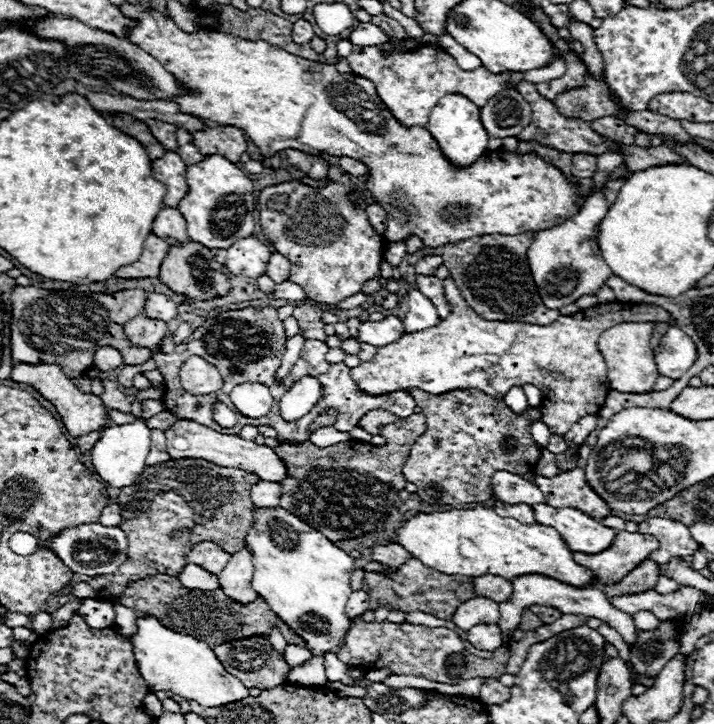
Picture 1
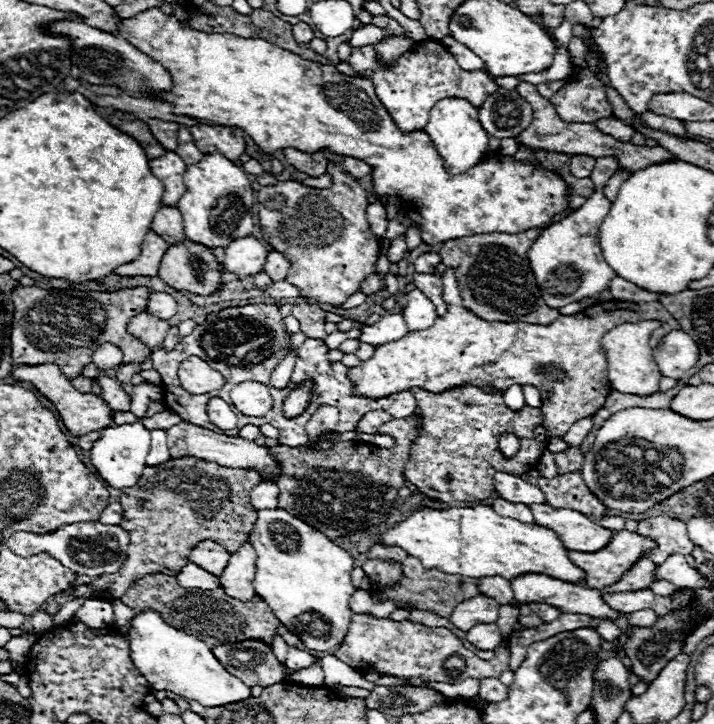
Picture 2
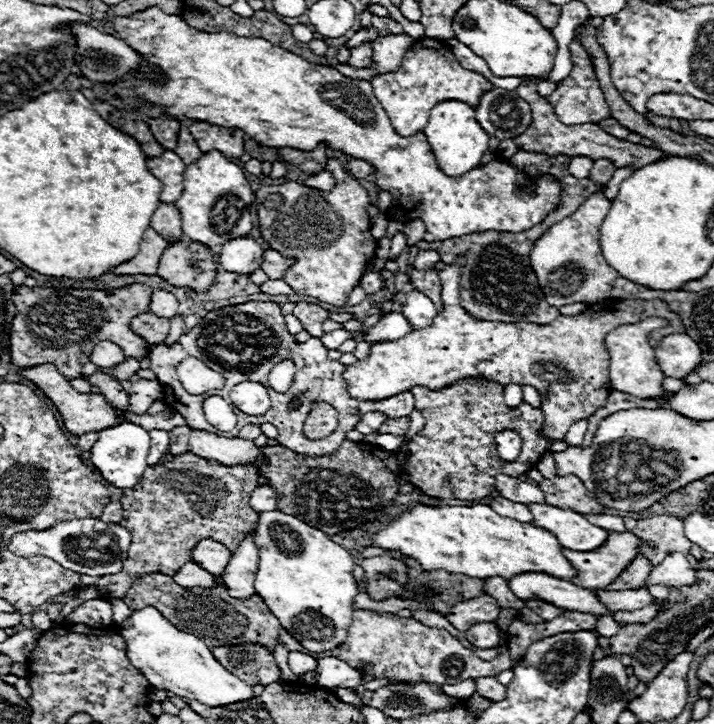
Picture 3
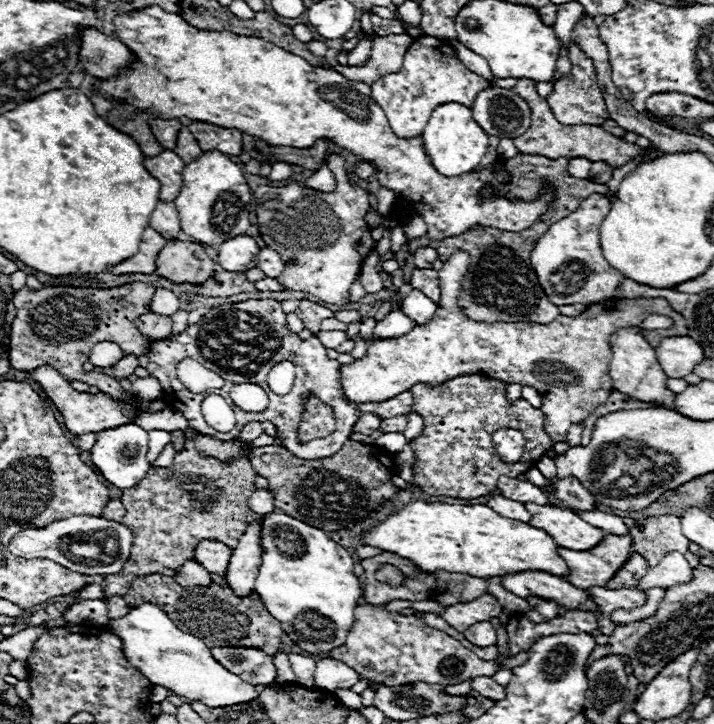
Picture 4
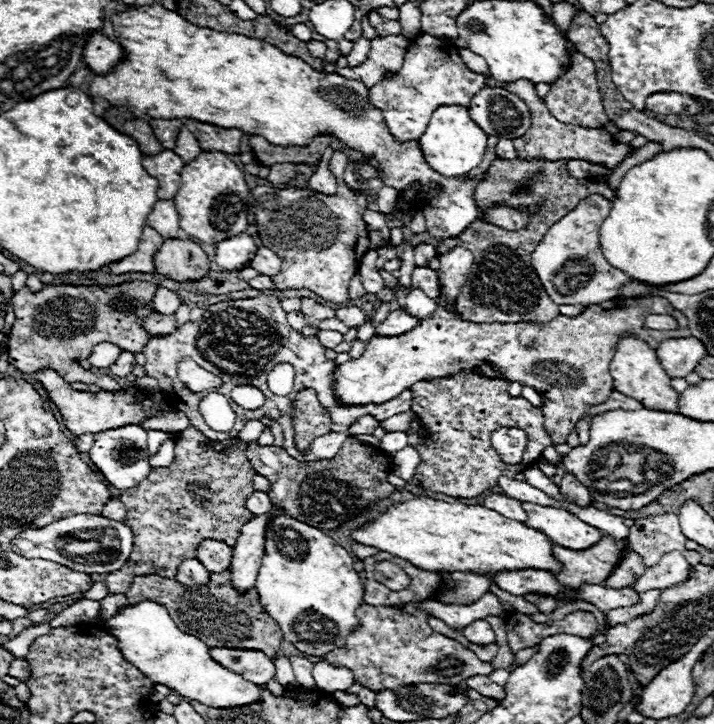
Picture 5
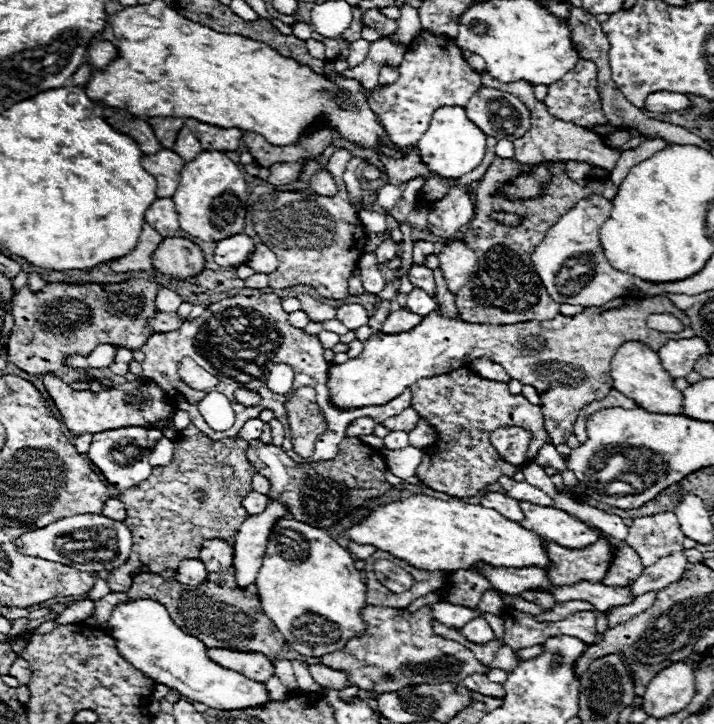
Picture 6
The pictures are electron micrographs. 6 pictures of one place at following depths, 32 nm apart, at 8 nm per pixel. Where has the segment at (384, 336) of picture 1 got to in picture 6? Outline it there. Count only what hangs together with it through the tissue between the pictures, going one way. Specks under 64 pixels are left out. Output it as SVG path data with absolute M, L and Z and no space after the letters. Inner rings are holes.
M398 308L398 310L390 312L390 316L382 324L380 332L382 334L402 334L402 332L412 330L414 326L418 326L418 322L422 322L422 316L412 314L408 310L404 310L404 308Z

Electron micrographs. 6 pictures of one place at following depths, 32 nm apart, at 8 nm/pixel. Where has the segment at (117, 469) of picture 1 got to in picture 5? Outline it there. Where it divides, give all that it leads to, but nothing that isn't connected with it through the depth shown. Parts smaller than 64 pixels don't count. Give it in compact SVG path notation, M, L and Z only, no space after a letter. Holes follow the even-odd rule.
M130 424L130 426L122 426L122 428L112 428L112 430L104 430L96 434L94 446L90 448L90 460L94 462L94 466L104 474L104 478L116 486L118 490L126 490L126 488L134 488L138 486L138 482L142 482L148 472L152 470L152 466L148 464L148 446L146 446L146 430L142 426Z

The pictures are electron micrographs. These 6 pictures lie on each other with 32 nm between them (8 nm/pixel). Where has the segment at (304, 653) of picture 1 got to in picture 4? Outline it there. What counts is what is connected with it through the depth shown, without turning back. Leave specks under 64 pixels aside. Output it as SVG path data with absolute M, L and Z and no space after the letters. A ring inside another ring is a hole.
M290 654L290 666L296 674L296 682L306 686L306 688L314 688L314 668L316 668L316 662L310 658L310 656L302 656L302 654Z

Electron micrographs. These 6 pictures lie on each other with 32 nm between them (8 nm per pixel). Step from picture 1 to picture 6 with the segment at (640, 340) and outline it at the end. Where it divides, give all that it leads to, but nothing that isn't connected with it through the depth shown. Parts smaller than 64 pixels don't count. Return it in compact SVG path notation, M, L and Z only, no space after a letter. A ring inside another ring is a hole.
M652 314L652 316L648 316L646 324L654 330L660 330L660 332L678 332L678 330L682 330L682 322L676 320L672 314ZM632 340L622 342L620 350L612 358L610 374L614 380L614 388L626 394L628 398L636 400L644 410L662 412L662 414L682 414L682 392L674 388L672 384L674 378L668 376L668 372L662 368L658 360L658 354L650 350L646 344Z

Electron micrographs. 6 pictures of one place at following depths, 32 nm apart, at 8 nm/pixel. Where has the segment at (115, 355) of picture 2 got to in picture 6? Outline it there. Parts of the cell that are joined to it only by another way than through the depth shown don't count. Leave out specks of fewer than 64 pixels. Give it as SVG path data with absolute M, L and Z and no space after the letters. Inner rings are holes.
M98 344L94 352L88 356L88 362L92 368L108 368L114 362L116 348L112 344Z

